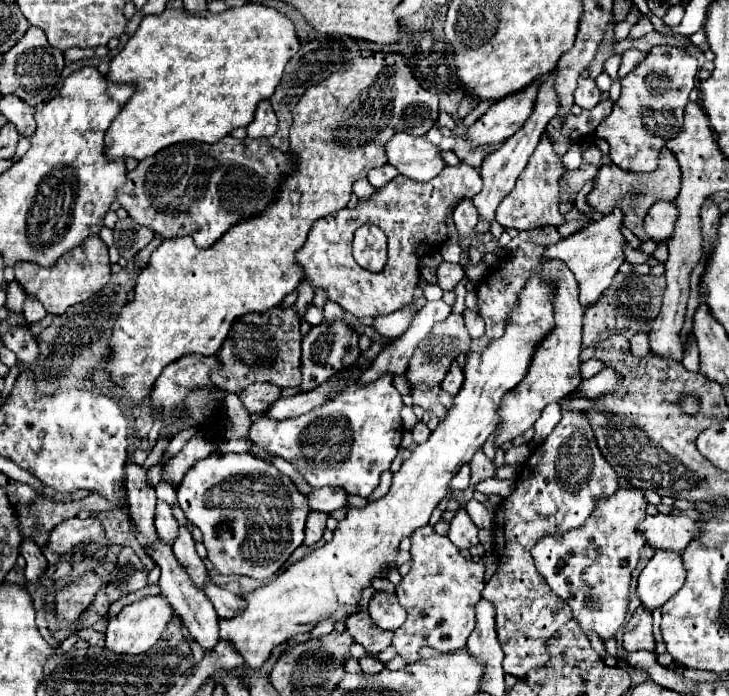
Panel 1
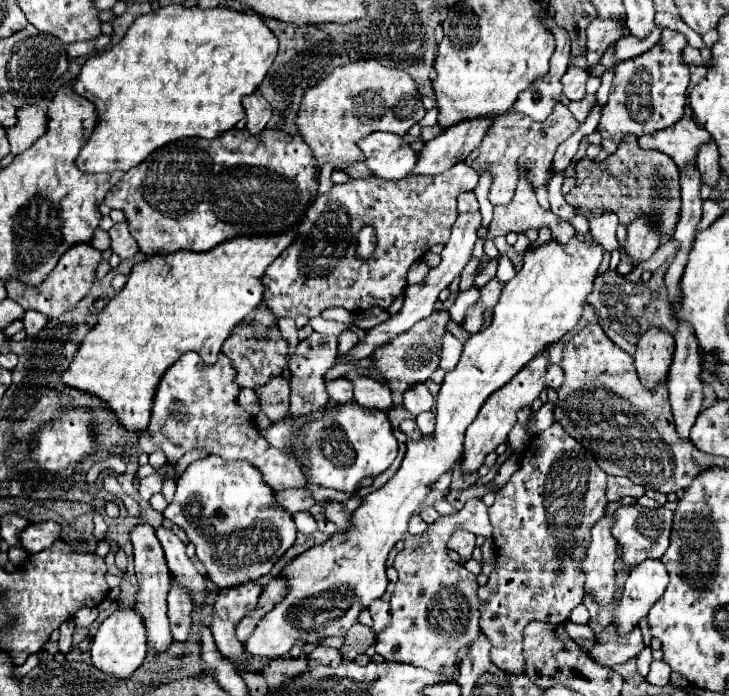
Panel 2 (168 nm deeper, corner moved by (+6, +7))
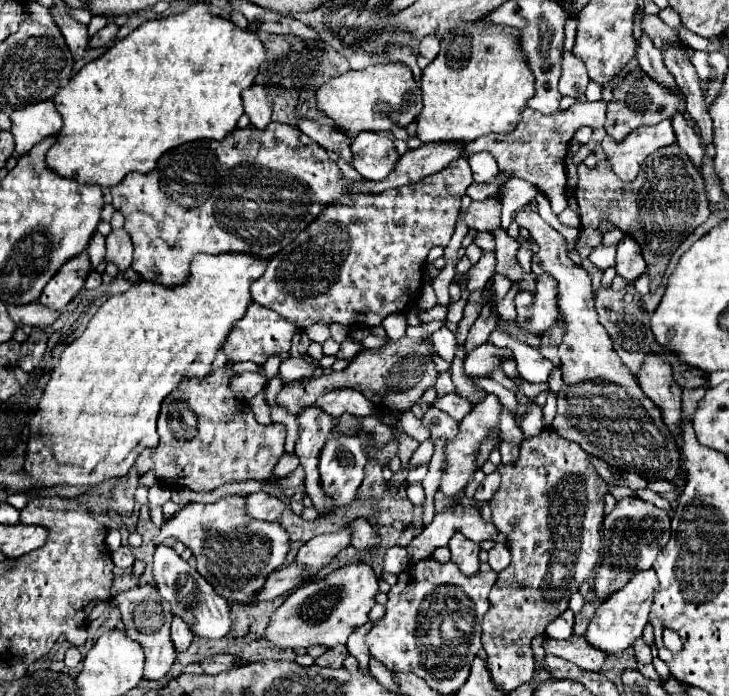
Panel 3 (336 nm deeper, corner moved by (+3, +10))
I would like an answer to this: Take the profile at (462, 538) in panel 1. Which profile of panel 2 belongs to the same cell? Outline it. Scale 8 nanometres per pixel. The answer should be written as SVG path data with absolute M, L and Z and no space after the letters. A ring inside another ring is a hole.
M455 531L451 535L451 539L447 541L447 547L455 553L459 553L461 557L461 563L467 563L471 559L471 553L475 549L475 535L473 533L467 533L467 531Z

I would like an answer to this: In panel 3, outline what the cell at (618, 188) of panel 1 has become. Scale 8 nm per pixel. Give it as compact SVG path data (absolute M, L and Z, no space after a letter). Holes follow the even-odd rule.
M678 144L650 154L632 182L622 182L614 174L608 160L598 162L594 168L578 164L578 186L574 196L582 220L582 234L576 250L582 250L584 246L598 246L598 224L602 220L612 220L616 228L620 228L624 234L632 236L640 244L644 260L648 264L652 292L658 290L670 256L684 242L684 238L710 214L702 174L694 170L694 166L690 166L686 154L678 150Z

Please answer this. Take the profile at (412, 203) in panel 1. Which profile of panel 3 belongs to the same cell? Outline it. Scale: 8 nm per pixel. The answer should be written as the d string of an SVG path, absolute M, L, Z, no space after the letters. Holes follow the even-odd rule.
M460 156L450 162L448 168L402 188L384 190L380 194L344 192L336 202L326 204L320 216L310 222L294 242L270 258L264 276L252 286L254 302L276 310L302 330L316 322L338 322L344 326L366 324L372 328L388 314L412 308L424 282L422 268L426 256L434 246L448 246L460 212L460 200L472 182L468 158Z

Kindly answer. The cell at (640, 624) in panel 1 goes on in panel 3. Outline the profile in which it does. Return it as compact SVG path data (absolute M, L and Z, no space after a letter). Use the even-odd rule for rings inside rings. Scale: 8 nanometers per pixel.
M576 634L570 636L568 640L548 638L544 642L544 650L554 656L574 662L576 666L580 666L584 670L594 670L594 672L600 672L600 668L604 666L606 658L608 658L608 652L590 646L586 636L576 636Z

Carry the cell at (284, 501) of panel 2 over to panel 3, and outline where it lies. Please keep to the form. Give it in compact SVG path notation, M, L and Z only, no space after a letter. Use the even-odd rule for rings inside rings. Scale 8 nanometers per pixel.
M256 492L256 494L248 496L248 514L252 518L274 522L284 514L284 508L286 508L286 504L280 498L270 496L266 492Z

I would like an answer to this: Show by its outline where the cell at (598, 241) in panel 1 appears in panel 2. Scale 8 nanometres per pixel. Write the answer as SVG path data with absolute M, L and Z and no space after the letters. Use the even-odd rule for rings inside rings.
M577 237L567 245L551 241L533 253L525 253L523 269L503 287L493 307L491 325L471 335L457 367L443 379L437 397L437 429L433 439L407 441L401 469L379 491L369 493L363 505L353 511L351 529L335 533L323 545L311 547L283 569L291 591L261 619L245 643L251 655L275 659L285 657L297 641L317 643L321 637L345 637L347 629L357 623L359 613L385 593L387 555L407 531L409 517L429 495L429 485L461 459L465 429L493 391L511 381L537 353L561 341L577 325L601 259L603 249L595 241L579 241Z

